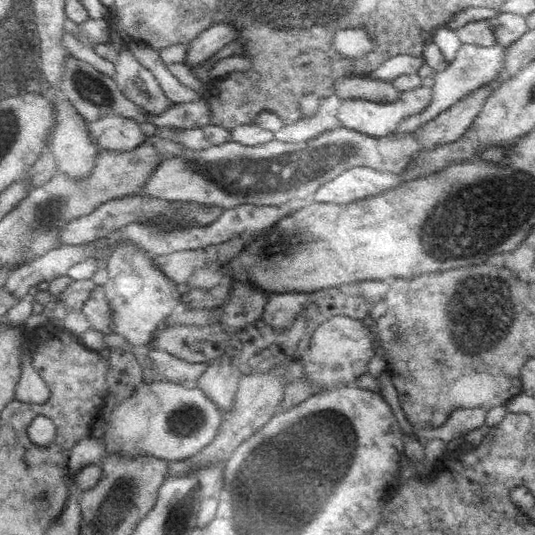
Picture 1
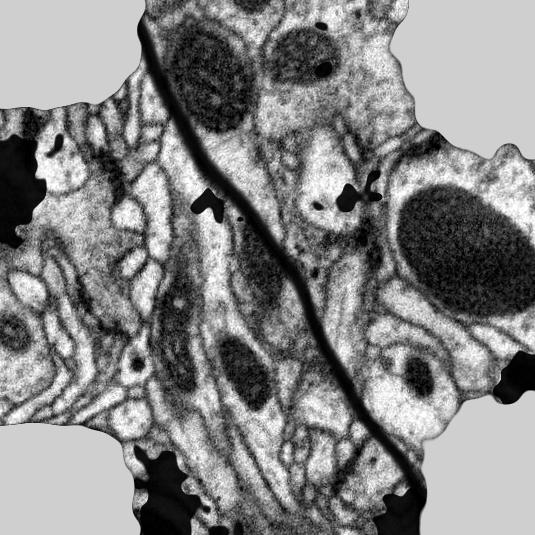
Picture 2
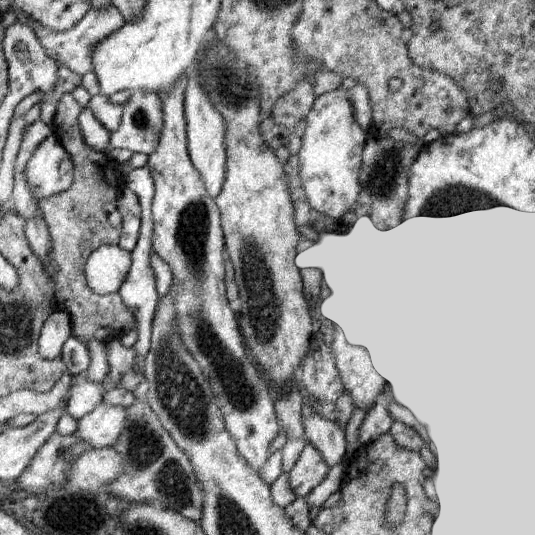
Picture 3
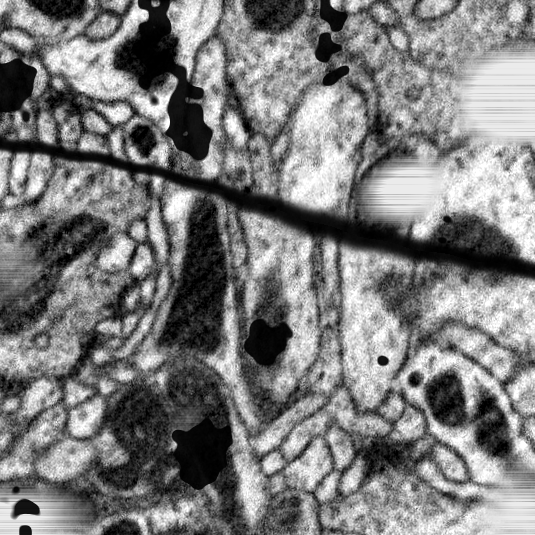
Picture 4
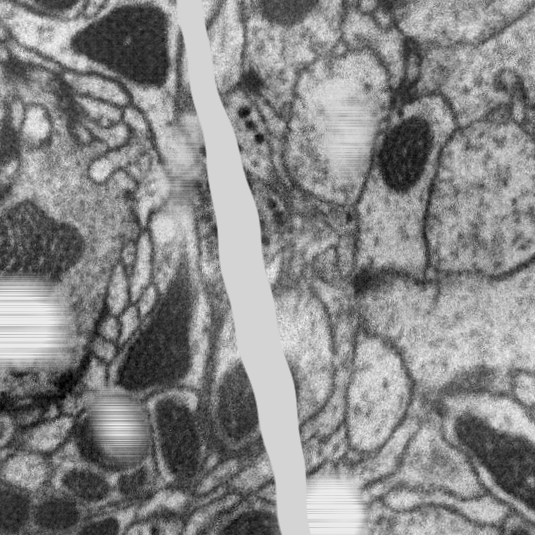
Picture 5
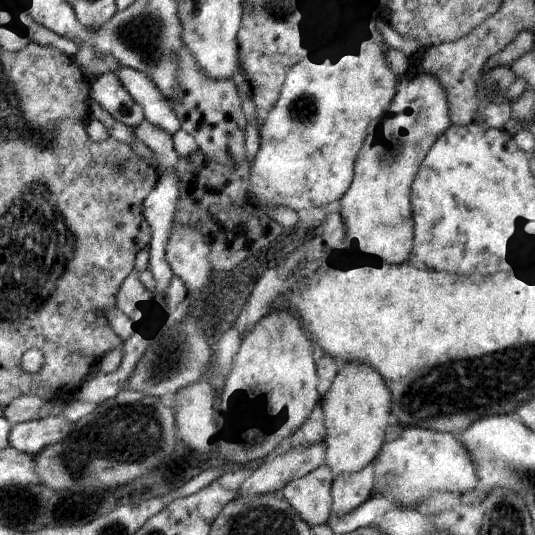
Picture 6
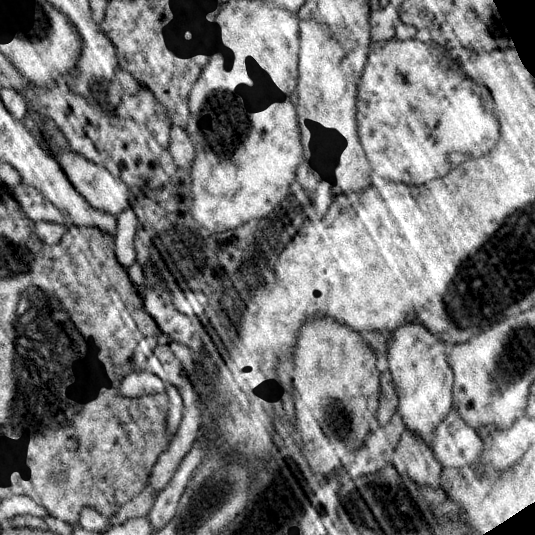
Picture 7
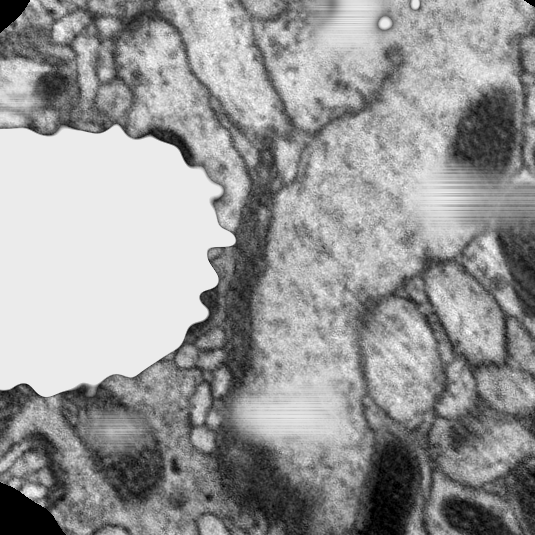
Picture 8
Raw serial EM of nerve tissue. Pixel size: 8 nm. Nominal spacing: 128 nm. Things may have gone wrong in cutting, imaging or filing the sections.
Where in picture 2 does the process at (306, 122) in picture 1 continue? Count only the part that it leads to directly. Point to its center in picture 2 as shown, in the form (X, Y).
(151, 188)

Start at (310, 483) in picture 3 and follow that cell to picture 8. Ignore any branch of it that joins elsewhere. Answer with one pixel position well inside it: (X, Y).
(508, 388)

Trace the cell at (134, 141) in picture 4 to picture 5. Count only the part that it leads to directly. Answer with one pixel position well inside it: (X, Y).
(153, 187)

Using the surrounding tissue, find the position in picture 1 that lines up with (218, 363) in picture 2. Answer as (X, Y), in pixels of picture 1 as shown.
(168, 211)

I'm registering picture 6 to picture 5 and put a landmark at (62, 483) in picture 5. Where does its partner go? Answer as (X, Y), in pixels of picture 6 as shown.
(75, 481)

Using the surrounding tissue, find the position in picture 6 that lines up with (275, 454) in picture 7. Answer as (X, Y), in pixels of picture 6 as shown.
(182, 433)

